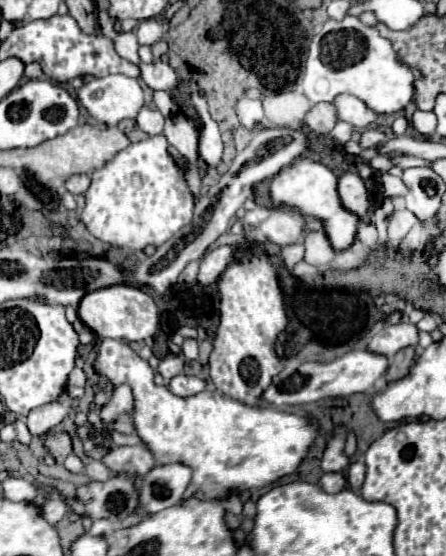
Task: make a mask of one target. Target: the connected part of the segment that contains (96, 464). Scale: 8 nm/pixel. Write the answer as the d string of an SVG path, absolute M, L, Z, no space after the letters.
M91 459L91 461L85 465L85 475L91 477L93 481L107 481L109 475L111 475L111 471L103 465L103 461Z

